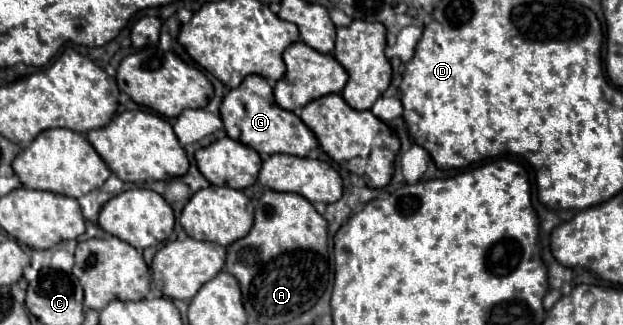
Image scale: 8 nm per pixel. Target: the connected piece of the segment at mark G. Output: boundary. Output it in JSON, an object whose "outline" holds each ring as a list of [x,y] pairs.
{"outline":[[[249,75],[247,79],[243,79],[239,87],[231,89],[225,95],[221,103],[221,121],[231,139],[249,145],[259,155],[287,153],[287,155],[305,157],[307,153],[319,147],[313,131],[293,111],[285,111],[275,103],[273,87],[261,75]]]}

